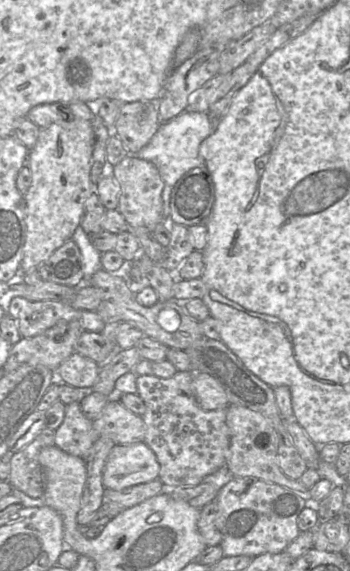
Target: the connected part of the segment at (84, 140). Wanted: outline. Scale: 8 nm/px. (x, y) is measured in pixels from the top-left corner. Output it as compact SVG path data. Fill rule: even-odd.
M73 120L53 123L46 128L40 128L36 144L29 150L26 164L31 173L31 184L24 194L26 206L26 240L20 269L24 273L36 271L41 263L47 260L55 250L71 240L76 228L80 225L84 204L94 191L95 185L90 179L93 152L93 127L91 122Z

